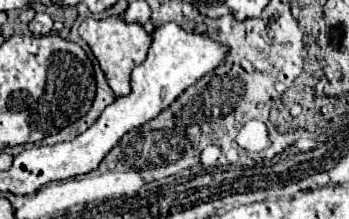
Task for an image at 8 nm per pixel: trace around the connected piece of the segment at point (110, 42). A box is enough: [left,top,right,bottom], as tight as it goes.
[78,16,152,98]

